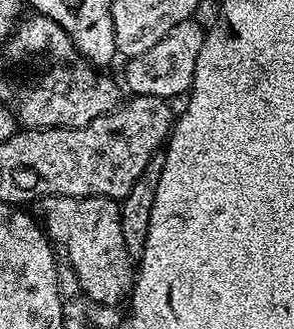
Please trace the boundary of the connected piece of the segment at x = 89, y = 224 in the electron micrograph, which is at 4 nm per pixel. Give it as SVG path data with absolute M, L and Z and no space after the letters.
M43 196L37 201L36 207L41 227L60 252L62 247L62 252L66 255L63 256L65 263L76 274L87 301L91 305L118 304L121 300L123 303L134 287L136 264L124 246L124 230L120 230L119 201L109 200L107 196Z

